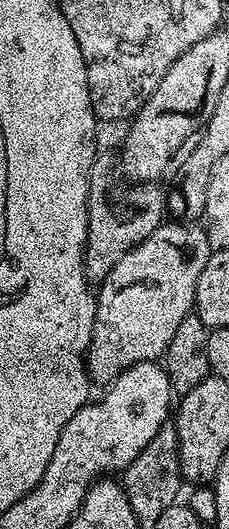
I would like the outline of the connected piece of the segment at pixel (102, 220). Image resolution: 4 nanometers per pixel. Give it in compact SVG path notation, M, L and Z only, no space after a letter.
M95 153L94 162L90 166L90 179L88 180L88 204L86 205L86 215L88 216L88 232L86 233L86 277L91 283L101 284L108 276L108 272L112 272L112 268L116 268L116 264L120 264L120 260L124 260L124 256L132 248L136 248L136 244L140 244L144 240L148 240L148 236L152 236L152 232L156 232L156 228L163 225L164 218L162 213L166 210L166 194L161 190L158 182L135 182L131 184L129 181L123 180L114 169L119 169L120 162L117 157L114 158L110 154Z

